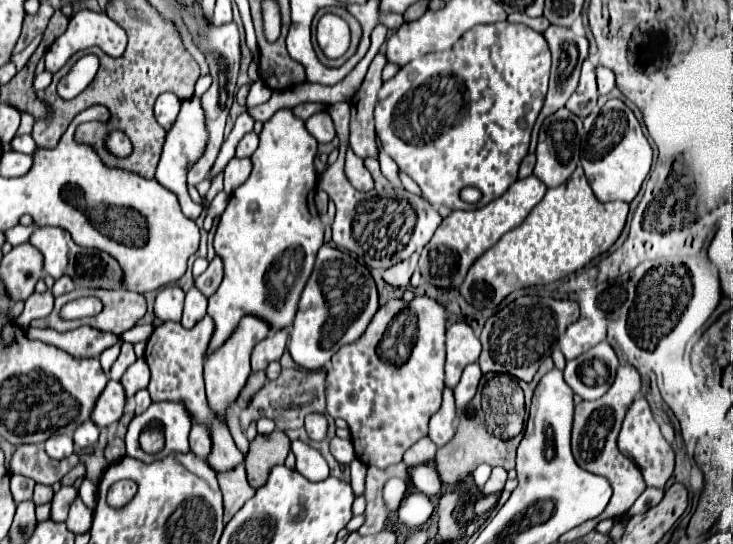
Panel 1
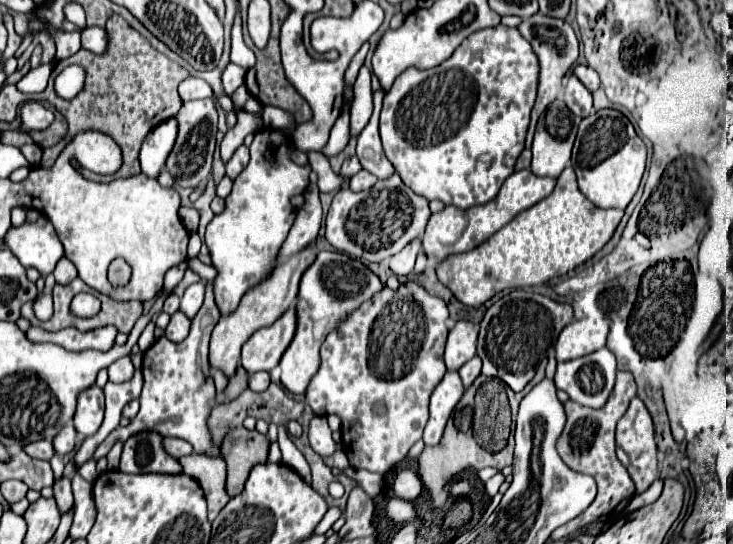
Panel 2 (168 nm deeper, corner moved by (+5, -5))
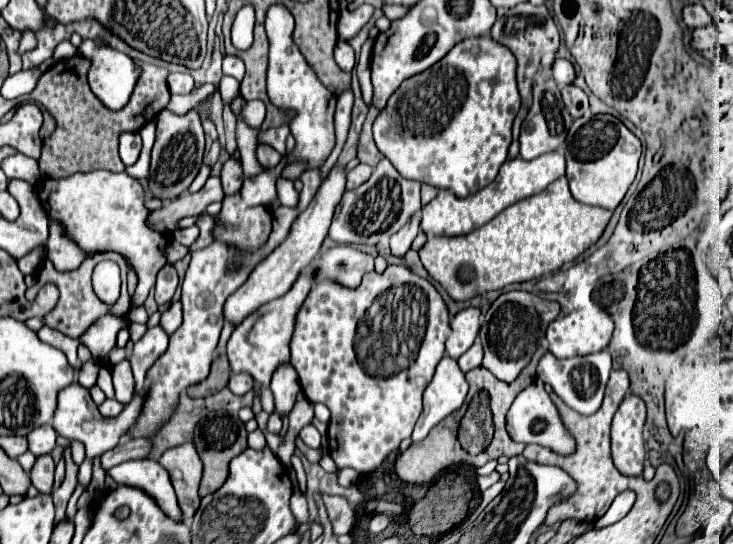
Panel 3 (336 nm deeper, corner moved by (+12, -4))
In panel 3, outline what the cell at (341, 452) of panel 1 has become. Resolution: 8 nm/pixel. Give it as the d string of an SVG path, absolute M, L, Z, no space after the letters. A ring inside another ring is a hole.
M314 424L304 426L304 428L300 430L300 438L302 438L302 442L304 442L306 446L310 446L310 448L320 448L320 432L316 430Z

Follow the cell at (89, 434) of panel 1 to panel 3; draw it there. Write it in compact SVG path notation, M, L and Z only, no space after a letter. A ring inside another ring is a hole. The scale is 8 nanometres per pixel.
M46 424L42 428L34 428L30 434L28 434L28 444L30 444L30 452L34 452L36 456L44 456L44 454L50 454L56 446L56 430Z

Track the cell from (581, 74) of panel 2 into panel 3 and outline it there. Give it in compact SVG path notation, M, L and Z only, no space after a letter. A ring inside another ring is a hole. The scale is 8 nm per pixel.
M556 58L554 66L552 66L552 72L554 72L554 78L562 84L572 84L576 80L576 70L568 60Z

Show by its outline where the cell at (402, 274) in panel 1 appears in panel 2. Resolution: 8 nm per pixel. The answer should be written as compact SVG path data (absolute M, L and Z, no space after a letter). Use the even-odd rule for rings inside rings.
M417 237L417 239L413 239L403 251L399 251L397 255L393 255L393 257L389 259L391 271L393 271L397 277L407 277L407 275L411 275L413 265L415 265L415 257L417 257L419 249L421 249L421 239Z

